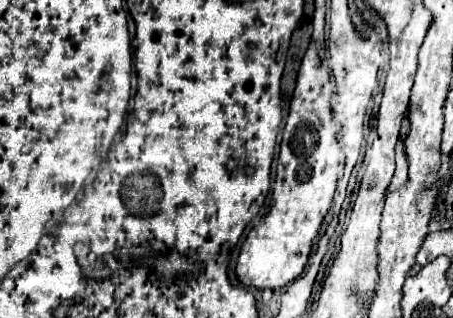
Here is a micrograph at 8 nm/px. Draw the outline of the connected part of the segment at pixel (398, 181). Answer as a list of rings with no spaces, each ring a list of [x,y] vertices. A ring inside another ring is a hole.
[[[399,141],[397,143],[397,169],[395,169],[395,175],[389,183],[389,191],[395,191],[395,189],[403,187],[405,183],[407,183],[407,159],[403,153],[403,143]]]

